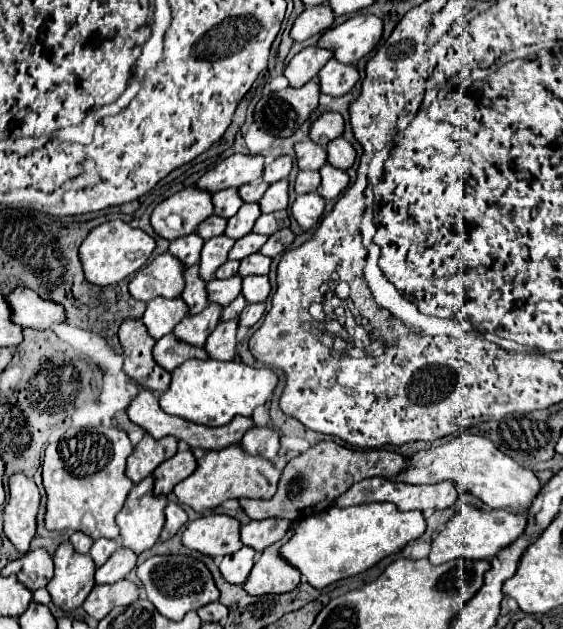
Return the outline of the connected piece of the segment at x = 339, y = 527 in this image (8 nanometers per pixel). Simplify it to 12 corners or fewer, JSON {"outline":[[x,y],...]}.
{"outline":[[394,503],[290,525],[280,557],[312,587],[358,575],[426,531]]}

